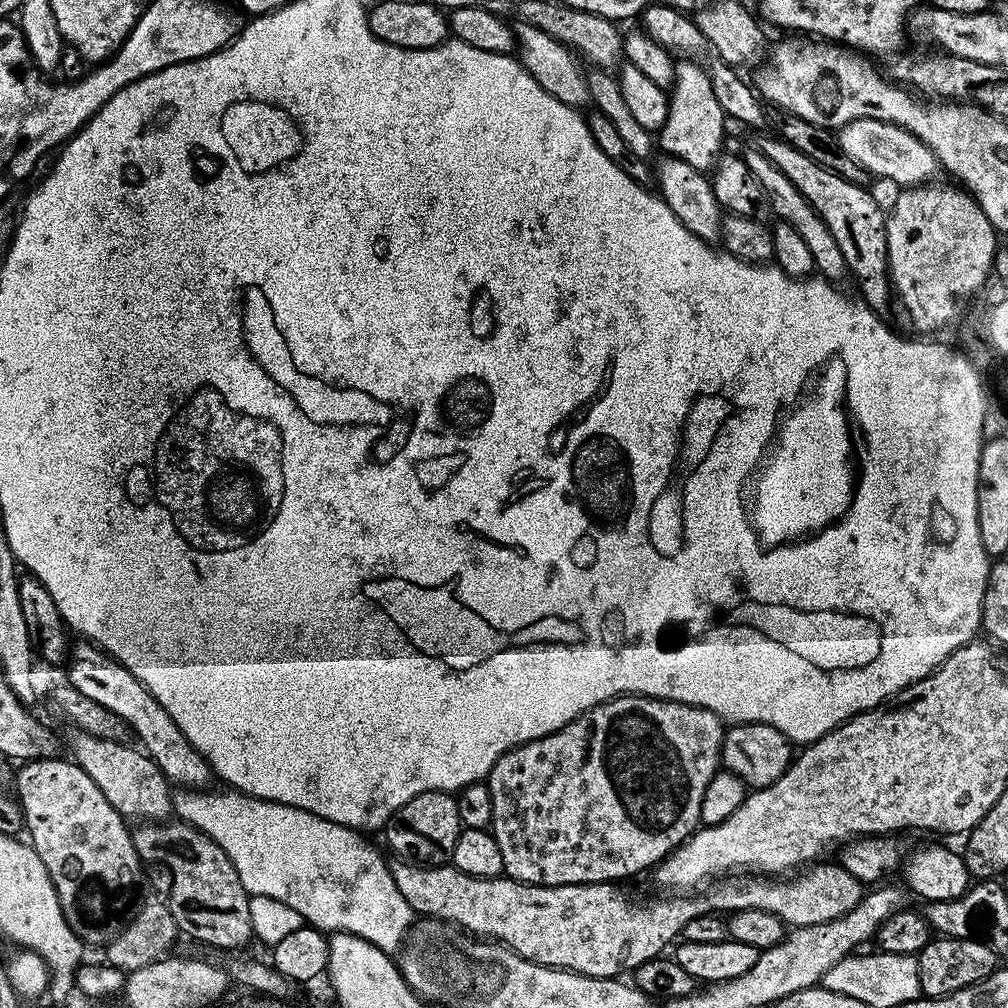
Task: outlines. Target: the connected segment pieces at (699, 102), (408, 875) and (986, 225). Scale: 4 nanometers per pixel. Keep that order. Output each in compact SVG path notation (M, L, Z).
M684 58L675 65L673 82L668 97L668 121L658 129L658 148L664 151L665 157L686 162L686 166L694 166L694 170L707 173L715 165L721 155L720 147L724 144L724 123L726 117L722 106L718 106L718 98L714 98L714 86L710 86L707 67L692 58Z
M404 858L397 859L396 862L397 864L393 863L390 868L392 877L394 878L394 886L398 886L398 894L402 894L402 898L406 898L406 902L411 906L413 913L419 914L424 918L444 920L447 924L454 924L457 928L477 938L491 938L504 944L508 948L513 948L522 958L533 960L535 964L545 964L547 968L566 968L569 972L577 972L583 976L607 976L609 978L616 978L621 974L631 973L638 966L642 966L642 962L657 959L657 957L663 953L660 951L662 951L675 936L679 937L681 933L683 933L686 922L690 922L690 918L709 915L713 909L724 910L720 908L728 908L727 910L735 910L738 908L753 908L754 910L766 910L766 914L774 914L785 926L801 928L802 926L814 926L822 922L830 922L834 918L842 918L847 912L854 910L858 906L862 895L862 885L858 882L858 878L854 878L854 874L847 872L838 862L832 862L832 864L816 862L807 870L797 871L787 878L769 878L764 874L737 875L735 877L736 884L724 884L713 894L712 904L716 908L712 908L712 904L708 900L699 900L696 894L672 894L669 895L672 896L669 900L652 900L649 904L635 904L635 902L620 889L623 887L617 886L612 882L606 884L559 884L553 888L545 888L542 884L523 884L520 880L510 880L507 878L497 878L494 880L490 878L474 878L470 874L462 874L462 870L451 866L421 866L419 863L409 862Z
M946 184L913 185L901 189L885 215L888 275L897 301L906 310L918 334L928 334L954 321L967 311L979 289L992 274L998 251L998 233L973 197Z

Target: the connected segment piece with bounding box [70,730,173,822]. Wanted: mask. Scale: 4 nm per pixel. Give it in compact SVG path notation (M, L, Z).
M79 730L73 731L72 736L72 753L71 759L86 774L90 774L91 780L102 791L103 797L120 814L133 820L147 820L150 822L160 822L167 819L172 813L172 785L162 774L162 770L156 765L156 761L148 755L147 752L139 747L131 748L131 743L121 742L118 740L103 740L97 736L91 736Z

